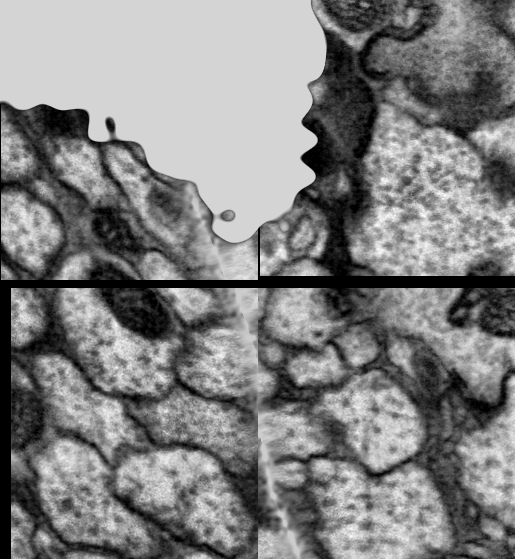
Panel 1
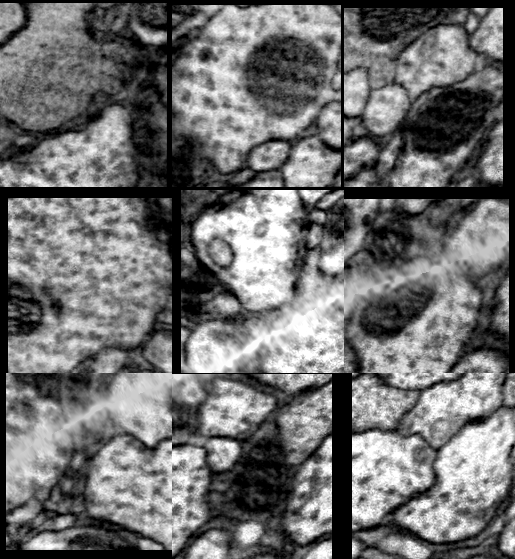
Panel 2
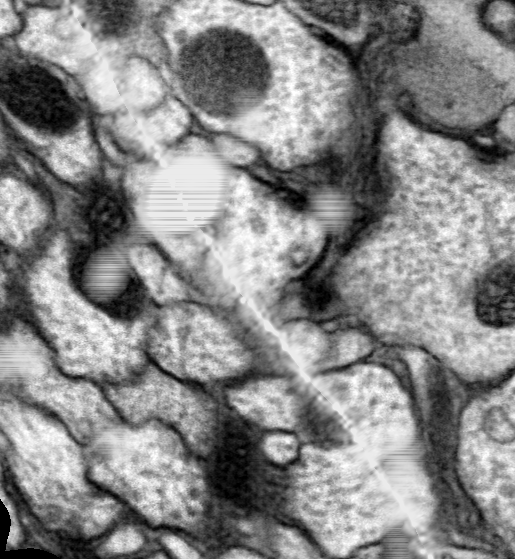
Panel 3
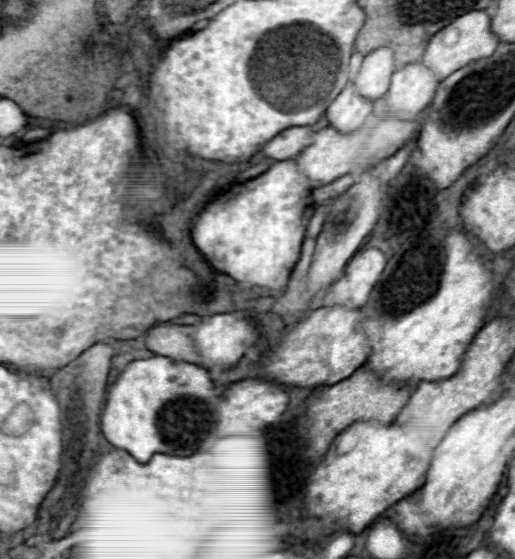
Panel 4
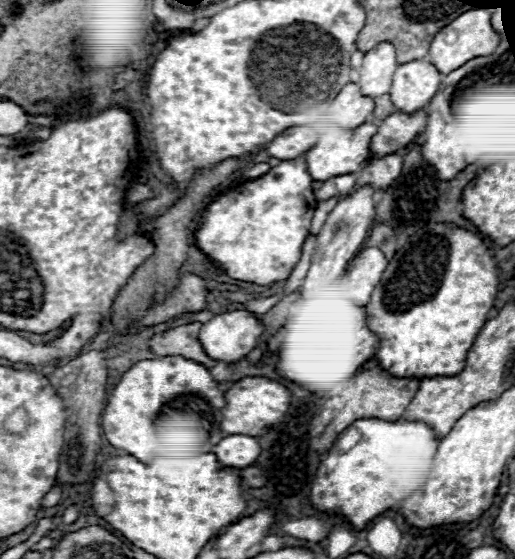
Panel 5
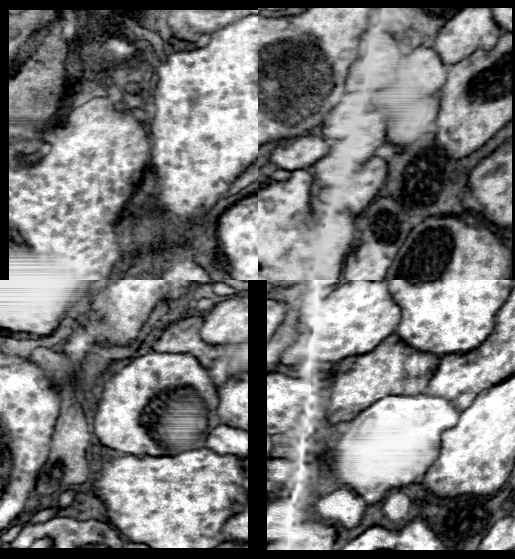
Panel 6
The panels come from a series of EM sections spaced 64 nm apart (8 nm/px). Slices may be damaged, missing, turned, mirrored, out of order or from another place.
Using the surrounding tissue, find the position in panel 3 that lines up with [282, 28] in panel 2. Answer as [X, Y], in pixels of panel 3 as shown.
[227, 26]

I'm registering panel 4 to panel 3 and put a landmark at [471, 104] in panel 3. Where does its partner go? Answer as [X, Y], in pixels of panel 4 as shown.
[47, 98]

